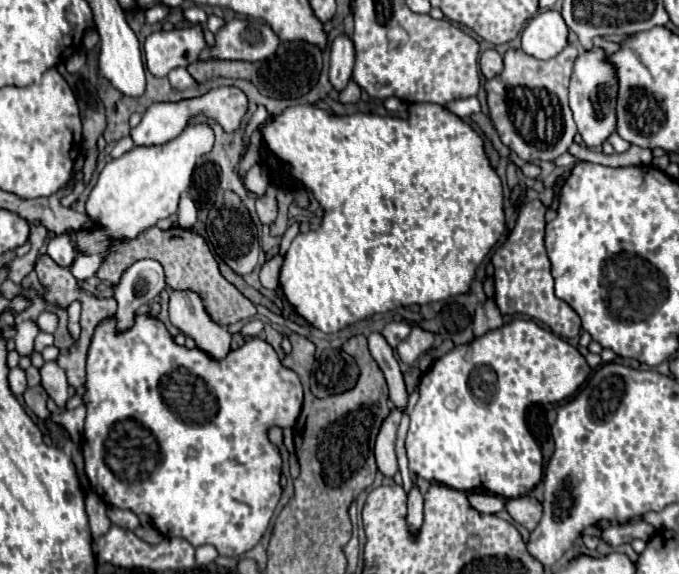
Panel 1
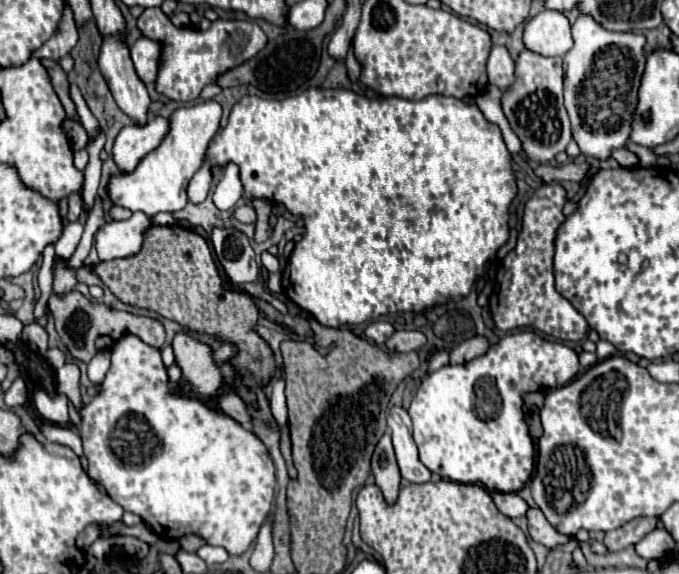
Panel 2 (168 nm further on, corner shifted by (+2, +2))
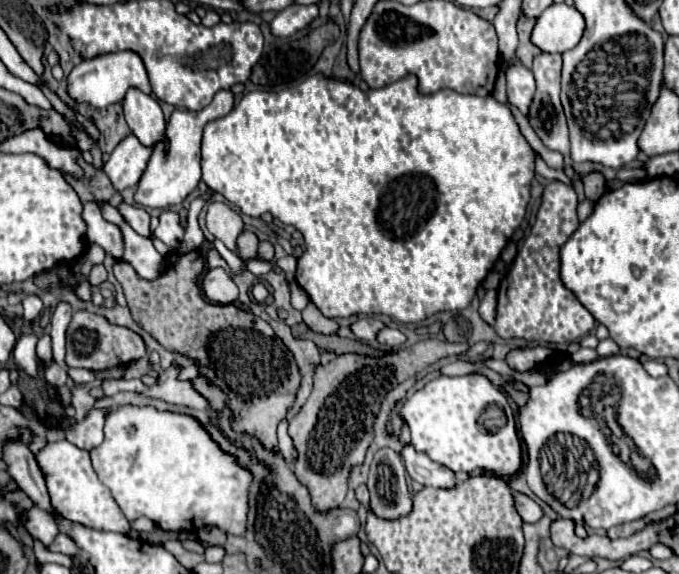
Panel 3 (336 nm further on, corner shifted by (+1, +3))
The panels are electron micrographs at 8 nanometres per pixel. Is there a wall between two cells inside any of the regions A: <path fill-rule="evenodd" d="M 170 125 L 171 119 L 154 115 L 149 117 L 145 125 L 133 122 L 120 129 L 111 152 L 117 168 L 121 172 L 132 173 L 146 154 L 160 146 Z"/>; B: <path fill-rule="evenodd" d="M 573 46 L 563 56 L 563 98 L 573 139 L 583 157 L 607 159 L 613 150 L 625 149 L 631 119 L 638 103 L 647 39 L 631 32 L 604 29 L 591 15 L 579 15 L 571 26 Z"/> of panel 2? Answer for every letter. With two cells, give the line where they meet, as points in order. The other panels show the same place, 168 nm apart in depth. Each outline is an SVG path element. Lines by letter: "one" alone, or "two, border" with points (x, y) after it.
A: one
B: one

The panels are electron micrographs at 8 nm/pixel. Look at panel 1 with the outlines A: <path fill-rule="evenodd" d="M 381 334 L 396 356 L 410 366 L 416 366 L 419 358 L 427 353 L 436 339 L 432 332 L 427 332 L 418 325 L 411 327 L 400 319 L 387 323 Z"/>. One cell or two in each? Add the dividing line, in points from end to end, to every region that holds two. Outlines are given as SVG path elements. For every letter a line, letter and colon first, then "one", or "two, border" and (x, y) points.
A: two, border (411, 327), (395, 346), (395, 349)

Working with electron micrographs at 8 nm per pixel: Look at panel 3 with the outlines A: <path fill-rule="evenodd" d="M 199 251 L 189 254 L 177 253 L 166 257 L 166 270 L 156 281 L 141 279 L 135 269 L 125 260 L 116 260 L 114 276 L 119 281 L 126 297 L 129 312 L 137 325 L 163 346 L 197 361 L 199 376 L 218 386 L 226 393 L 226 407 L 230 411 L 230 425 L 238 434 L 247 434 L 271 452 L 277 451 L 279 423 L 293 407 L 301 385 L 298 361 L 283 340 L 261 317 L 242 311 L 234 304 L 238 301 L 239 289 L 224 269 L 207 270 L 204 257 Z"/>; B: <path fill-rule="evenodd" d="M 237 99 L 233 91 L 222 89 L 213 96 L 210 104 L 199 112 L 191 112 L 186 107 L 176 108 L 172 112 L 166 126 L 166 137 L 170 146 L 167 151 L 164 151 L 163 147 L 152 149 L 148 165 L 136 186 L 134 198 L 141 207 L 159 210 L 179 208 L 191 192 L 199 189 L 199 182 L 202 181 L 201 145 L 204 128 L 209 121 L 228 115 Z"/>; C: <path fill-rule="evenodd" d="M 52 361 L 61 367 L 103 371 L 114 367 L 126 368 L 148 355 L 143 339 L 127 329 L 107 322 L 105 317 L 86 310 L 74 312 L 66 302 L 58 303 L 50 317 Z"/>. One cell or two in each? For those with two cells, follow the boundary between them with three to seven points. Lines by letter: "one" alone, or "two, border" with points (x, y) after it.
A: two, border (206, 269), (198, 280), (201, 293), (210, 302), (233, 304)
B: one
C: two, border (74, 312), (65, 331), (66, 366)

